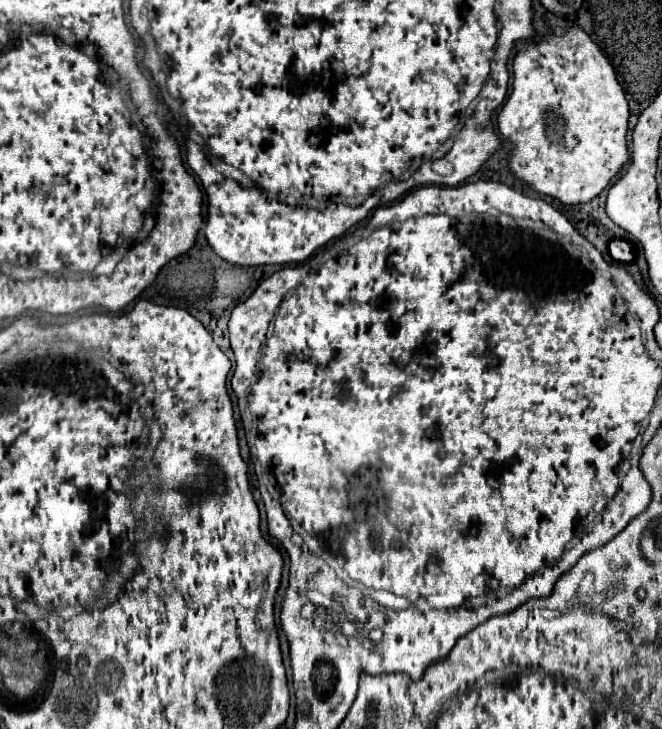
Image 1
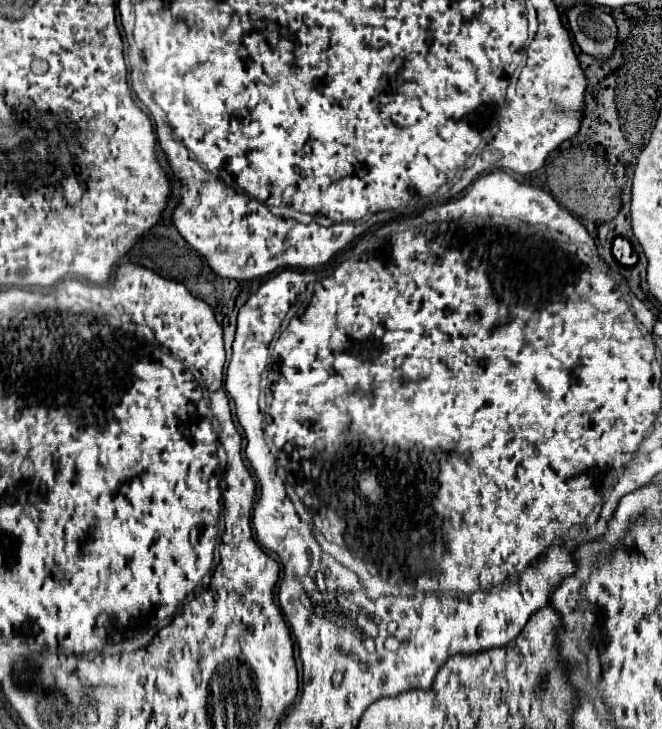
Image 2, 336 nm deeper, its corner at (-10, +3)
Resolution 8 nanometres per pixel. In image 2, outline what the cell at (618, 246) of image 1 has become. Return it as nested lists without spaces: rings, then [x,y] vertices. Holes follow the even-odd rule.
[[[615,238],[613,240],[613,256],[623,266],[635,266],[637,264],[637,252],[633,250],[633,246],[627,238]]]

